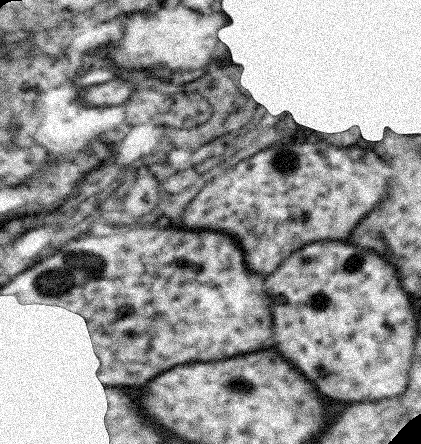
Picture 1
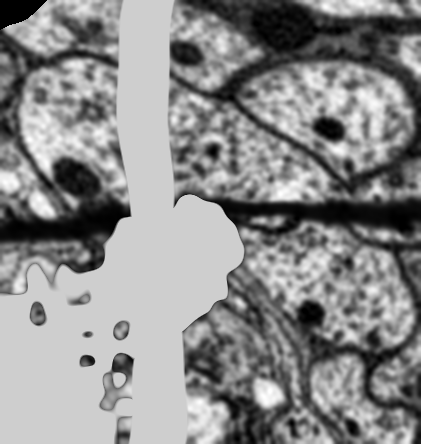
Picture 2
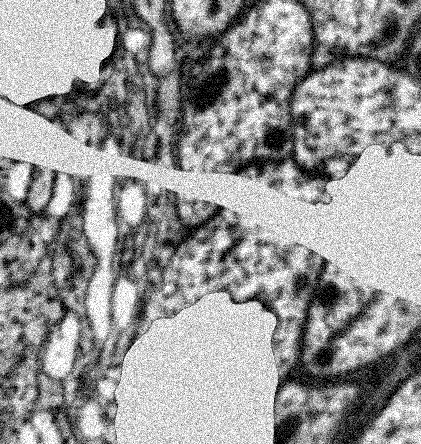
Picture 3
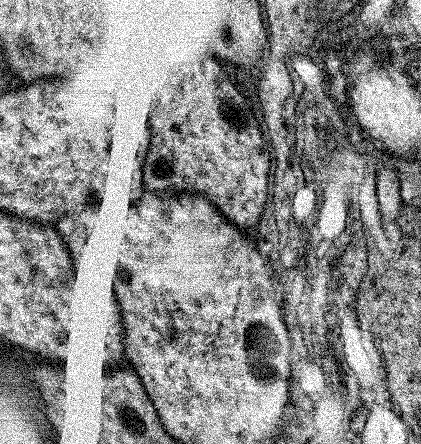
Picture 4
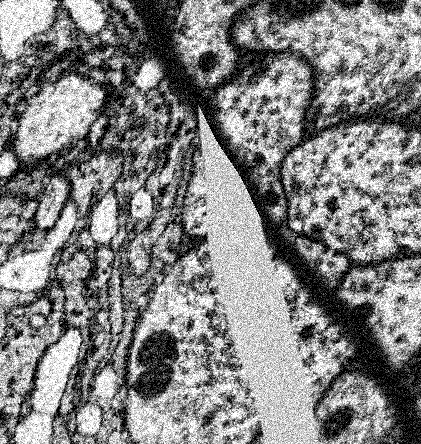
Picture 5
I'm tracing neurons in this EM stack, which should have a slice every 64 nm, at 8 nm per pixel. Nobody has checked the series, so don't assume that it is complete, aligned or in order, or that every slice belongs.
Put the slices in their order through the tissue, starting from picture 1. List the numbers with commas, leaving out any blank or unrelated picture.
1, 2, 5, 4, 3

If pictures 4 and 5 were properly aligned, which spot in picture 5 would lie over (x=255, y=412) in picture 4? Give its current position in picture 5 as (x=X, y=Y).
(x=156, y=422)

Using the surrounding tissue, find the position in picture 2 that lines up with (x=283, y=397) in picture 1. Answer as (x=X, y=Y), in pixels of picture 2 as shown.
(x=367, y=137)

